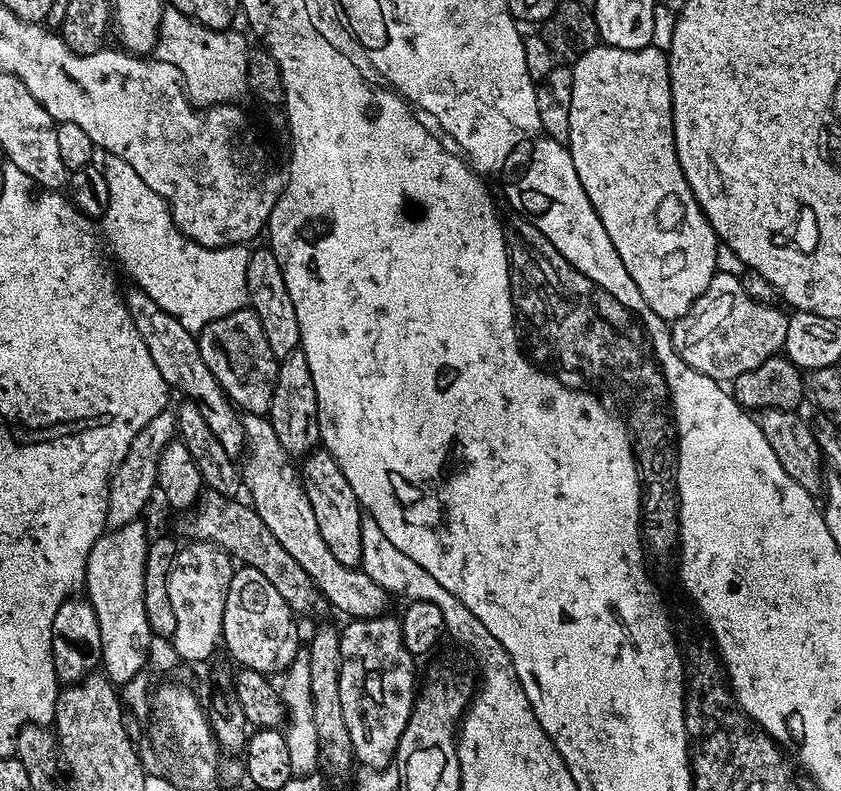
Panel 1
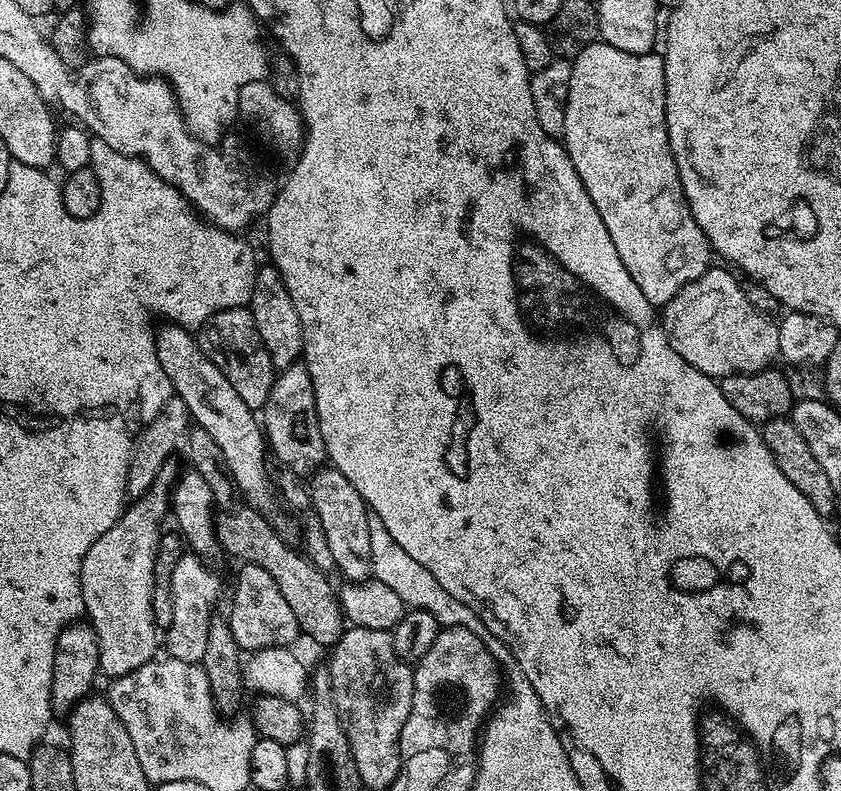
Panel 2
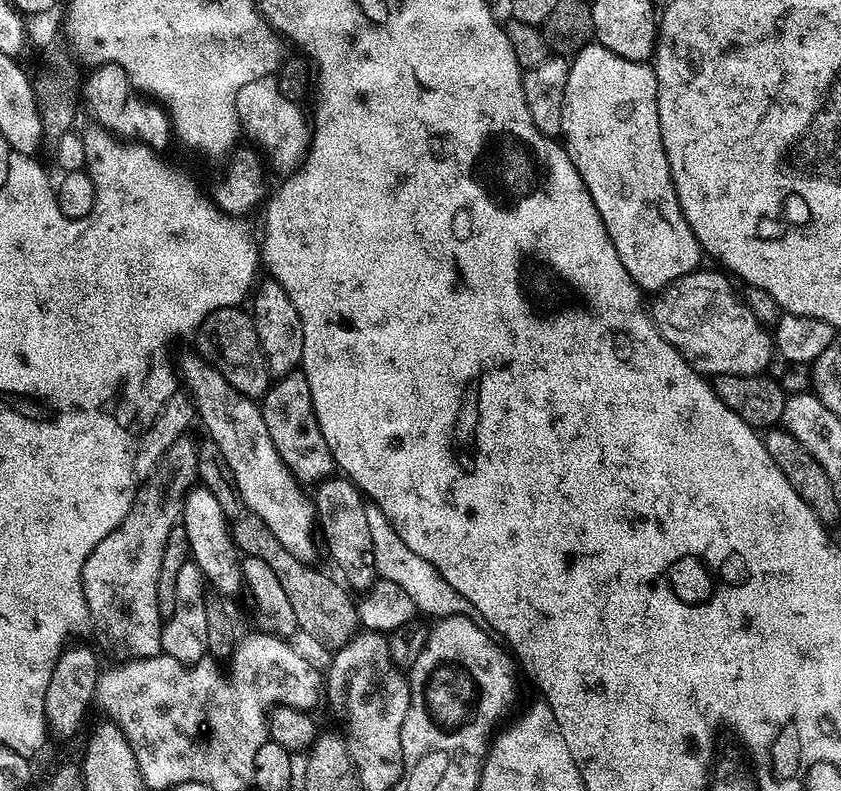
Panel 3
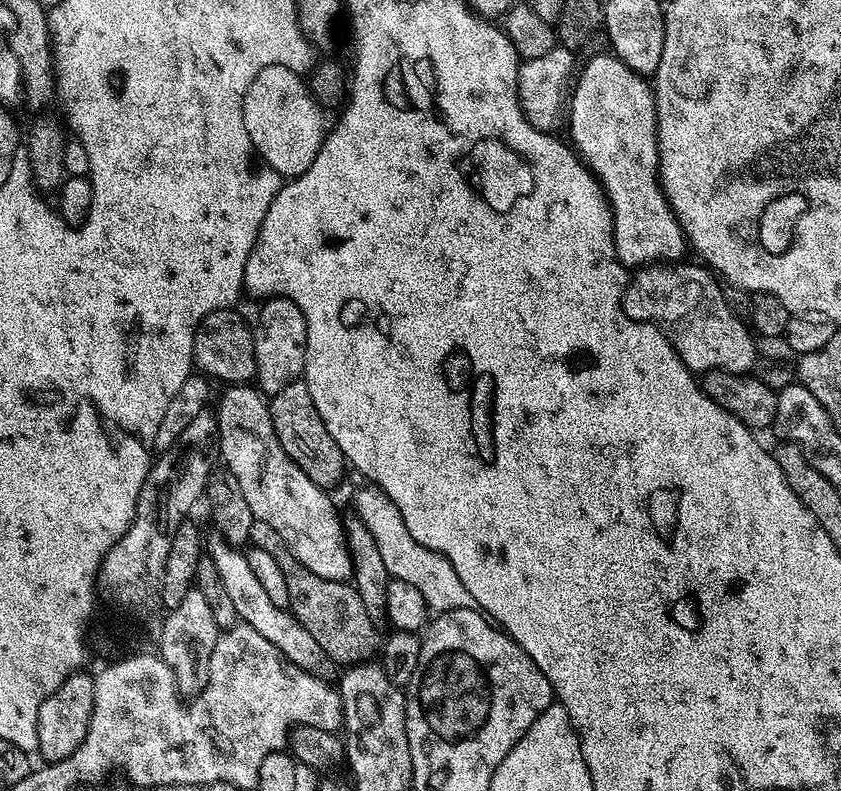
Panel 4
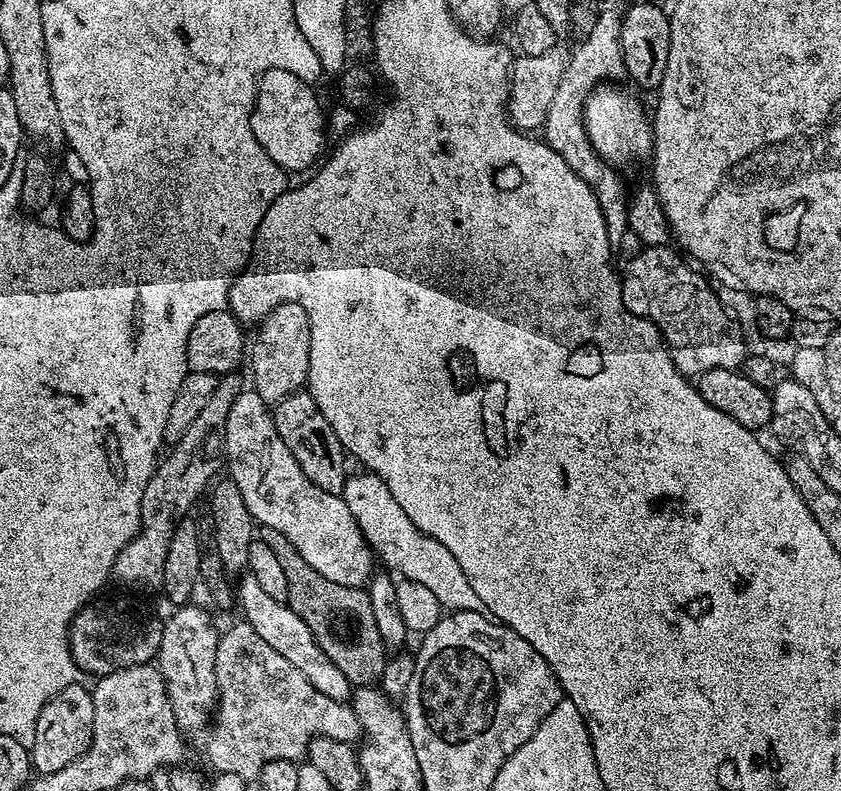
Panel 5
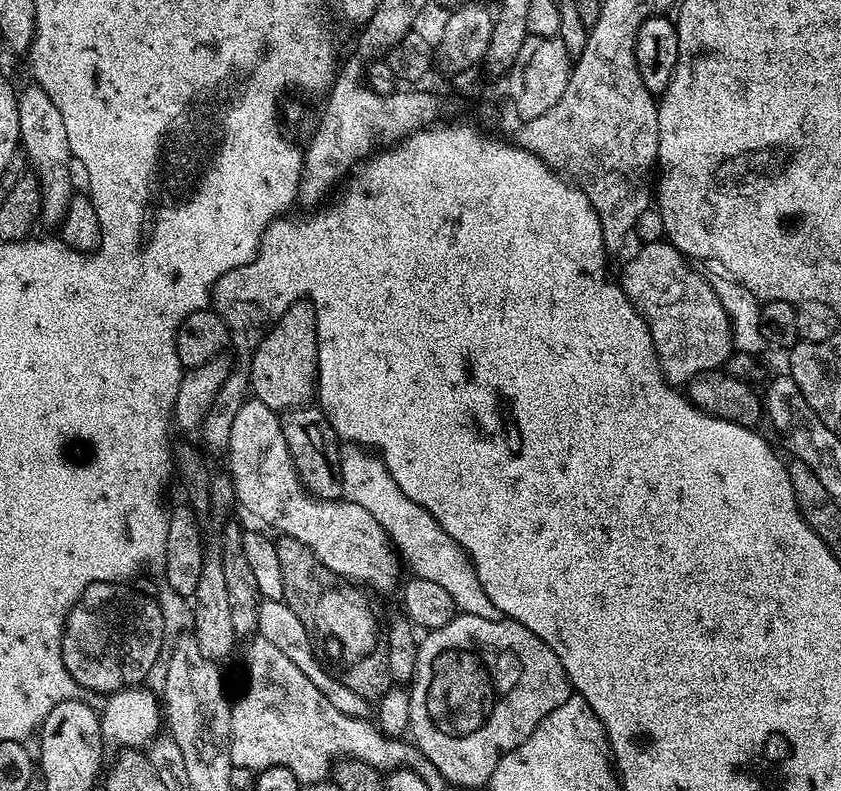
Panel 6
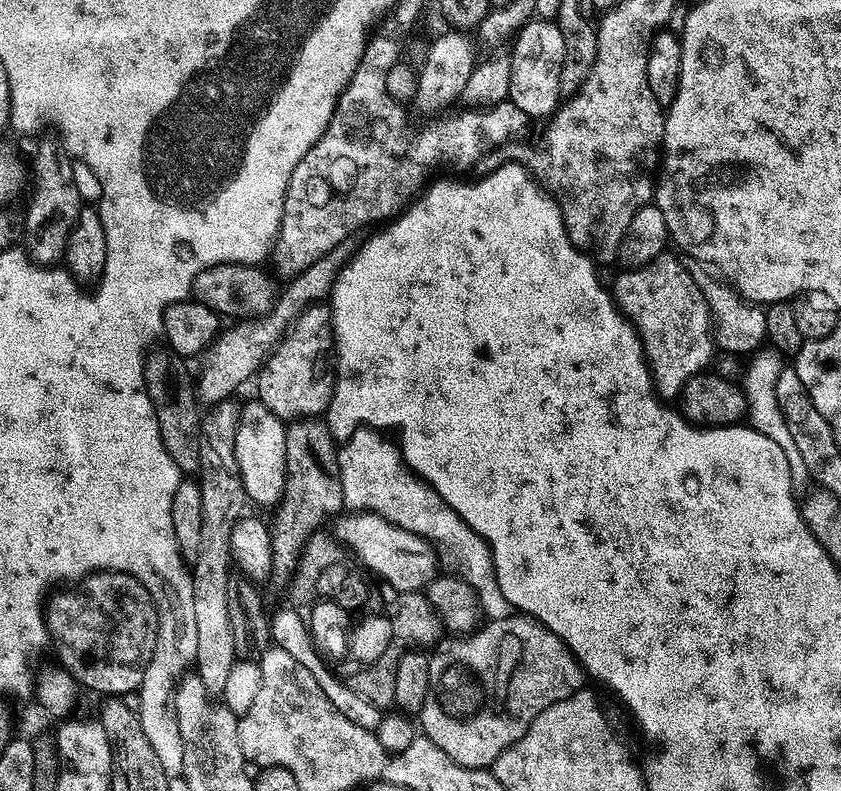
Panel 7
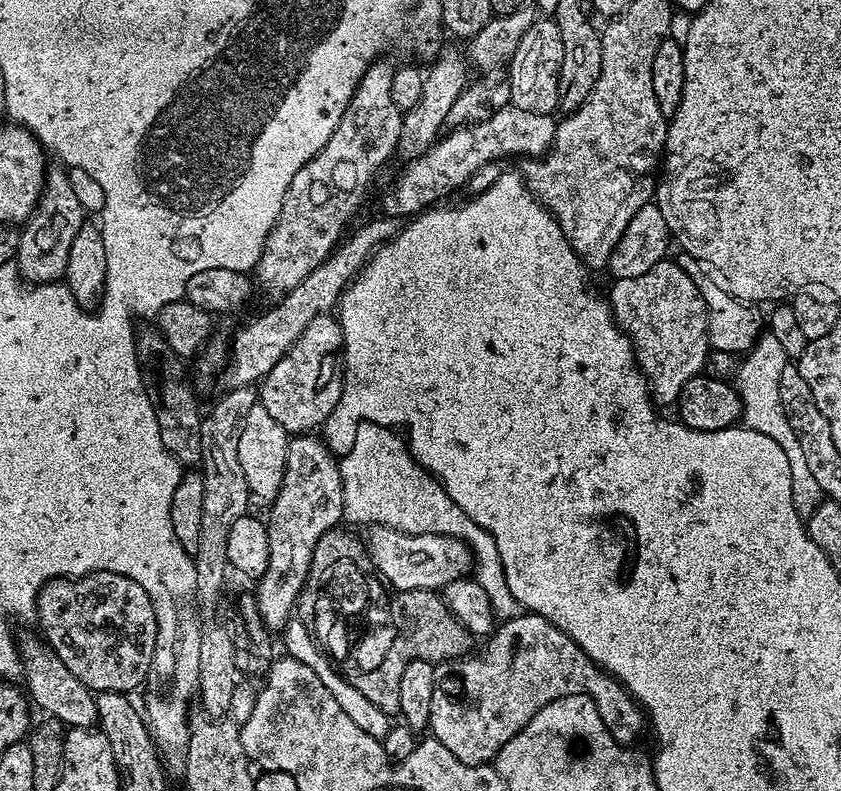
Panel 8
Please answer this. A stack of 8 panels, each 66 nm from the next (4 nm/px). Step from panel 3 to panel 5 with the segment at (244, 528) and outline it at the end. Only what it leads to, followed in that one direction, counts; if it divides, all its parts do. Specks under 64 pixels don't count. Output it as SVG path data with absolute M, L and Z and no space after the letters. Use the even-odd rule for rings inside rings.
M261 527L258 538L266 542L270 550L274 550L274 555L286 573L286 590L288 591L286 602L294 610L294 614L298 614L298 618L302 618L302 622L310 626L310 634L314 634L318 646L322 646L326 658L330 658L330 662L334 662L334 666L338 666L338 670L346 674L346 678L352 685L375 685L384 669L386 656L379 647L376 649L372 645L373 637L369 635L370 637L360 636L357 640L343 640L328 629L328 616L334 615L336 608L345 608L348 612L358 611L360 604L362 608L361 589L338 586L338 582L330 582L330 578L322 578L322 574L318 574L318 570L314 570L314 566L310 566L310 562L306 562L306 558L302 558L302 554L295 551L291 542L283 534L278 534L278 530Z

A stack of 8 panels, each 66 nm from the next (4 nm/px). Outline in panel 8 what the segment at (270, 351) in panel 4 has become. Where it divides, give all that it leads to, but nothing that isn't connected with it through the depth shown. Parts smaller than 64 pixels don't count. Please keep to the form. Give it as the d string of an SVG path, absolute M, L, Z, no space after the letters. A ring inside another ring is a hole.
M332 314L316 316L310 322L310 326L298 339L292 343L283 358L266 374L258 384L258 402L282 426L289 434L306 434L323 425L324 419L334 410L334 406L340 401L344 393L344 381L341 373L332 369L332 363L337 363L338 353L342 348L342 337L337 317Z

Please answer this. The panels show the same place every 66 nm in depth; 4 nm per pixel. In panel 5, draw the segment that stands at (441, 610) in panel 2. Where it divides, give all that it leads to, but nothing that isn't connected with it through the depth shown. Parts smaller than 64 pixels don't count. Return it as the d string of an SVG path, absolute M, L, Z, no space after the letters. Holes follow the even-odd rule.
M360 470L357 476L356 473L349 475L342 495L346 506L350 506L350 514L354 514L354 520L358 522L364 539L378 557L379 563L381 560L385 564L381 564L385 569L410 582L422 582L422 586L426 586L445 609L452 610L463 605L460 603L468 592L468 583L466 574L462 574L462 566L458 566L454 554L450 554L450 550L446 550L442 542L430 538L418 526L414 526L410 518L406 518L406 510L402 510L398 502L394 502L394 494L390 494L382 478L378 478L373 472Z

